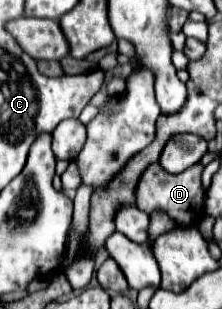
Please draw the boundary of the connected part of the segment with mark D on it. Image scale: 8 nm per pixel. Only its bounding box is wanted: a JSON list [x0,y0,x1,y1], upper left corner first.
[135,162,205,226]

